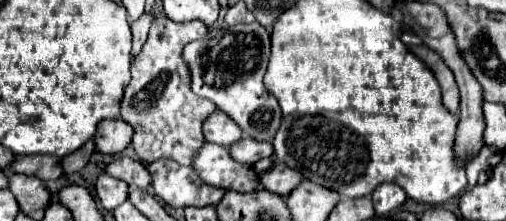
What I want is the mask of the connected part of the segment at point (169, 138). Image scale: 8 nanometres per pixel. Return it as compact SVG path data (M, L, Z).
M158 16L144 48L132 60L132 80L122 98L122 120L134 128L132 146L144 164L158 158L170 158L182 166L192 166L194 156L204 144L202 122L216 106L192 92L190 68L182 58L182 50L186 44L204 38L206 34L208 26L200 20L178 24L166 16Z

